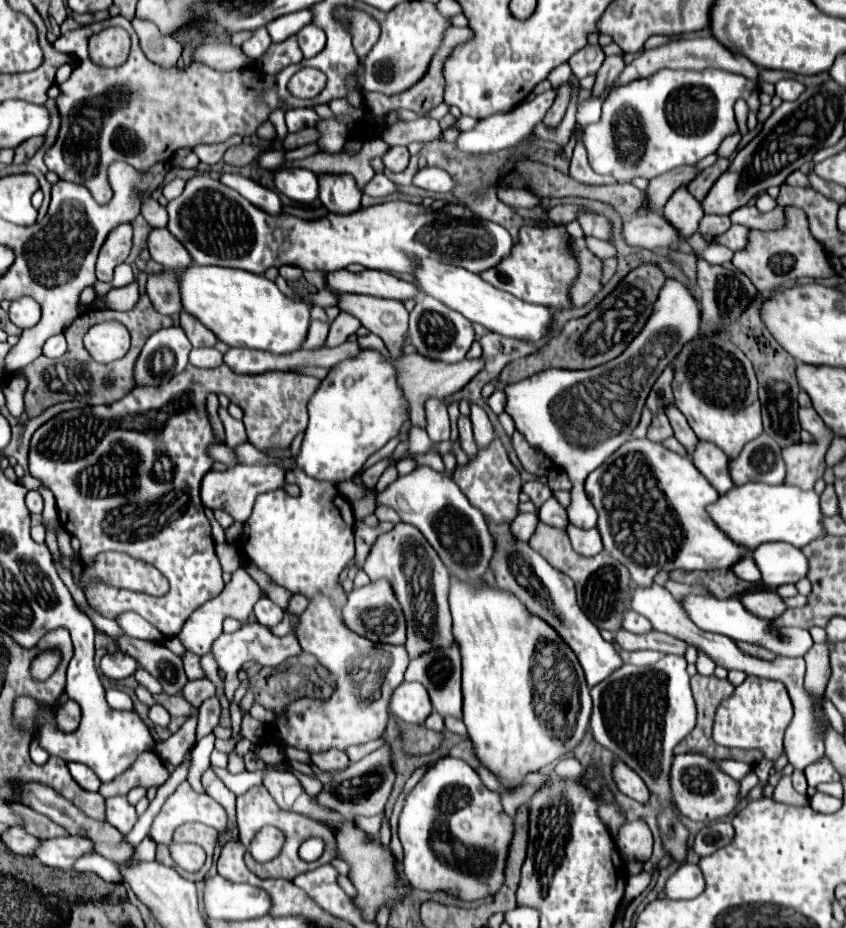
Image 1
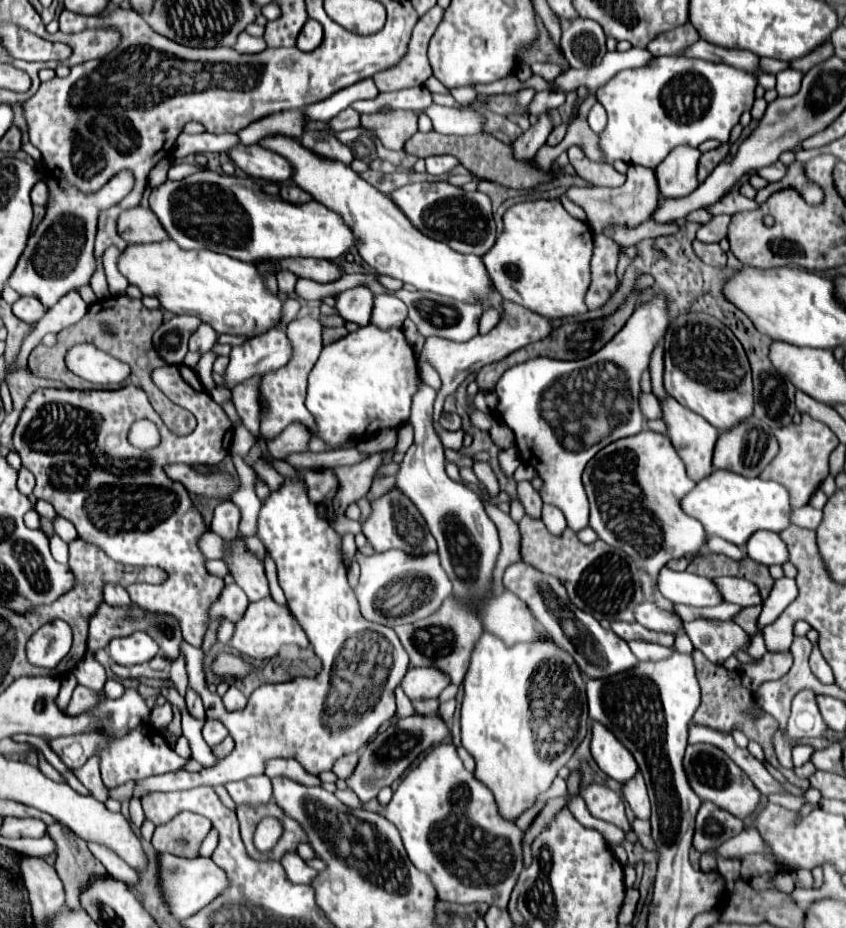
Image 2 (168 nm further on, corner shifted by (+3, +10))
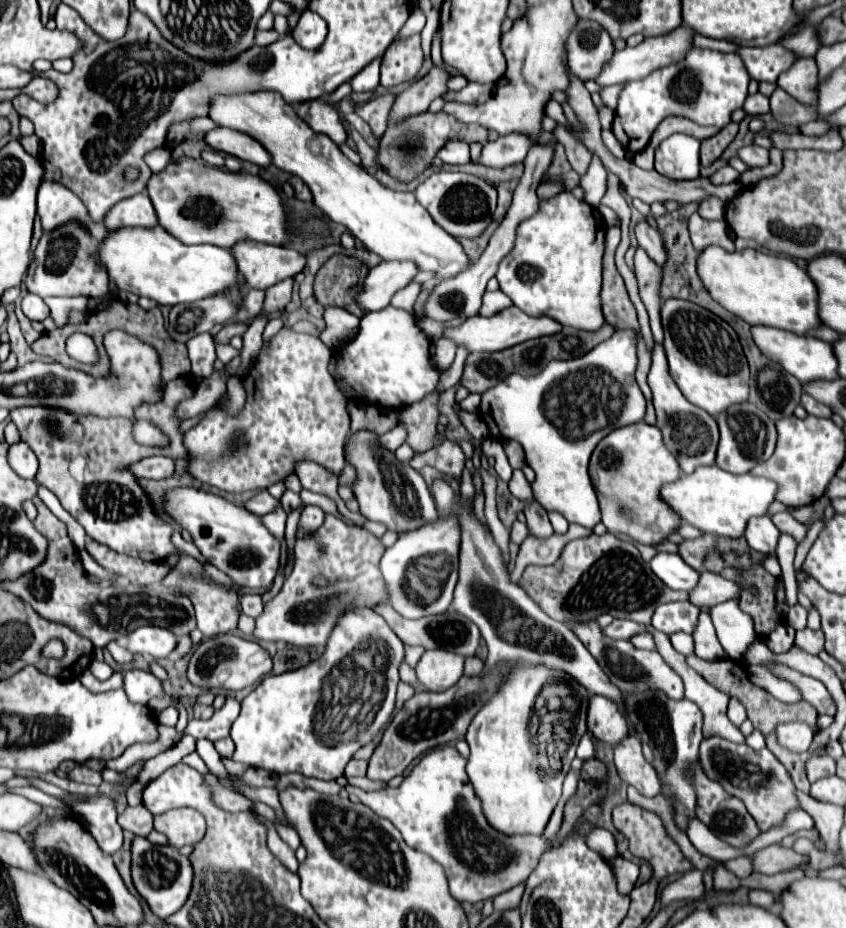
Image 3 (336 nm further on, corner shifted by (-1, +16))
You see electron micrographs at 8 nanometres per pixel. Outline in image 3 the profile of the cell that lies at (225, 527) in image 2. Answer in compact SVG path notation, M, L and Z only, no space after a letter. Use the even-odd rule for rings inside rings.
M259 490L253 498L249 498L247 502L243 502L243 508L253 512L255 516L263 516L267 512L271 512L271 508L277 504L277 500L267 492L267 490Z

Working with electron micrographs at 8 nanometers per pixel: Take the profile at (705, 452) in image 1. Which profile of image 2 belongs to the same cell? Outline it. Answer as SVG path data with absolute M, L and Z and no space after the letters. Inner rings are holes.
M667 396L667 402L661 402L661 406L663 406L661 420L667 424L667 436L673 444L673 448L679 452L679 456L687 468L687 476L691 480L699 482L701 478L705 478L713 472L711 456L713 456L713 448L715 448L719 432L705 418L699 418L699 414L691 414L691 410L687 410L679 402L675 402L671 396Z

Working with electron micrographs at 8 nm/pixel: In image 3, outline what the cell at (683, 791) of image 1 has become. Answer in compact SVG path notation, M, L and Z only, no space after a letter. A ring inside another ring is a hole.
M715 736L701 742L699 764L711 780L717 780L727 794L739 798L747 806L747 812L755 818L759 830L769 830L783 820L787 810L799 808L789 772L767 748L755 752L747 744L731 744L729 740Z

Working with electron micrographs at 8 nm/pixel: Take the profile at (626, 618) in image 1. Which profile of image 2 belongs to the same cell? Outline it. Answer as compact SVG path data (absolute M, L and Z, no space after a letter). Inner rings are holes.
M643 602L641 606L637 606L635 618L641 626L647 626L649 630L655 630L655 632L677 634L683 628L683 620L679 616L675 616L673 612L661 610L649 602Z

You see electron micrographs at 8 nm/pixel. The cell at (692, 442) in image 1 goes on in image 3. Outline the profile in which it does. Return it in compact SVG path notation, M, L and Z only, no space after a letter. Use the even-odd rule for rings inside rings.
M637 248L635 252L635 276L639 280L639 294L651 318L651 330L655 344L663 344L663 326L661 326L661 300L659 300L659 266Z

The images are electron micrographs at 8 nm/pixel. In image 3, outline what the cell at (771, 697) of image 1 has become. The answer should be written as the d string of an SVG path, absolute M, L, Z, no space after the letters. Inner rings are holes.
M805 628L803 632L797 632L795 636L795 646L807 654L819 654L823 650L823 632L821 630L809 630Z

